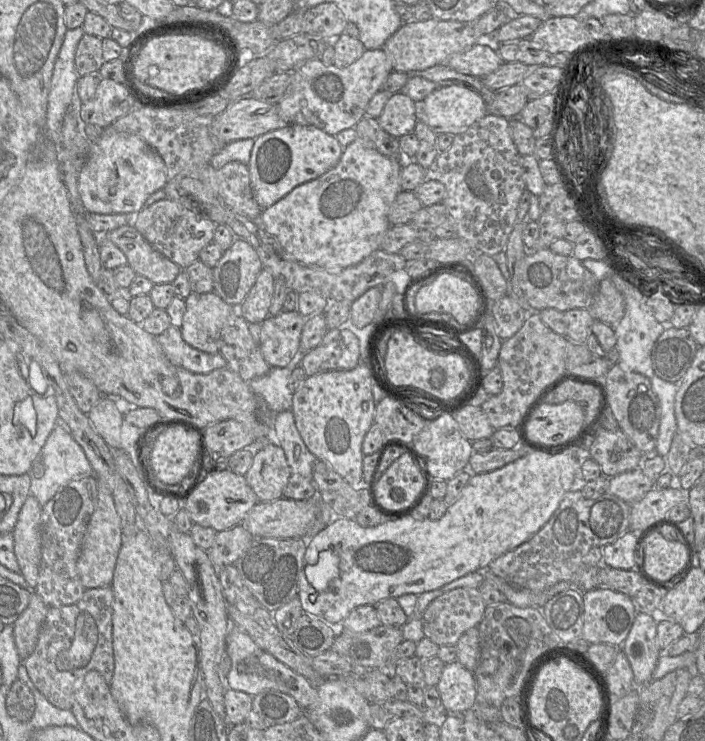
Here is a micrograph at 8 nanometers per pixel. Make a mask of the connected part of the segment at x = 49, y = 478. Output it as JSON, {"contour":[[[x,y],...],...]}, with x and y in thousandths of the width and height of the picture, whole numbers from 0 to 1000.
{"contour":[[[82,571],[78,575],[60,605],[54,621],[62,628],[62,640],[57,645],[44,645],[41,668],[50,671],[60,684],[87,657],[94,656],[101,649],[112,648],[133,640],[116,603],[106,595],[89,571]]]}

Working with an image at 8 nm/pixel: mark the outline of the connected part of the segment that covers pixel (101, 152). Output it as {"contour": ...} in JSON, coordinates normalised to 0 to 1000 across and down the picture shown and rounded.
{"contour":[[[153,170],[132,192],[111,238],[112,277],[125,287],[186,289],[204,281],[207,270],[237,248],[228,211],[200,185]]]}

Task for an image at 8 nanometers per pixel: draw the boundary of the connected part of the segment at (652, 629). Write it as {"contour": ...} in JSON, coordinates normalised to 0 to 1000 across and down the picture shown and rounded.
{"contour":[[[905,825],[888,864],[877,874],[891,888],[904,926],[925,919],[938,876],[932,870],[932,841],[923,830]]]}

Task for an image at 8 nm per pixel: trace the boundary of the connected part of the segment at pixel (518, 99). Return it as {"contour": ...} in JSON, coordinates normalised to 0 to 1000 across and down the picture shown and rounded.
{"contour":[[[740,113],[705,120],[688,130],[688,138],[692,154],[733,159],[749,138],[749,120]]]}

